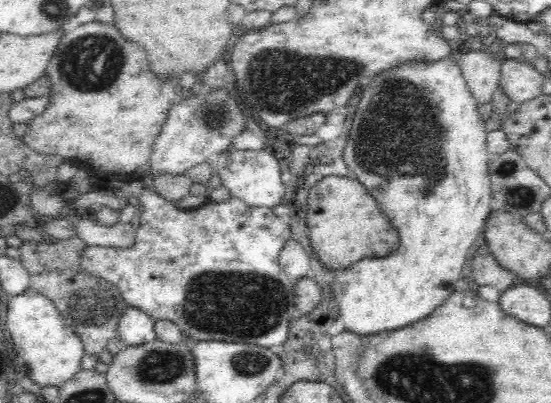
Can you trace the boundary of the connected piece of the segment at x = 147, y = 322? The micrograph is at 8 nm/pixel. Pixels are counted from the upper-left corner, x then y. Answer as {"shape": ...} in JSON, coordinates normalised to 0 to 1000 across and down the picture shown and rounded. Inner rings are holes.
{"shape":[[[232,759],[214,792],[211,836],[230,859],[274,849],[283,841],[279,806],[281,794],[256,764]]]}

